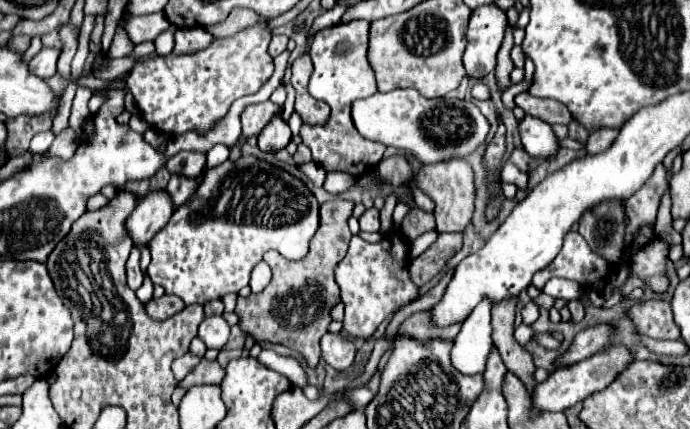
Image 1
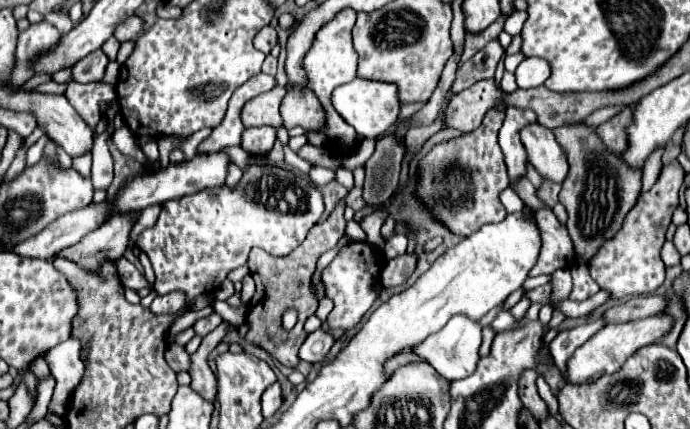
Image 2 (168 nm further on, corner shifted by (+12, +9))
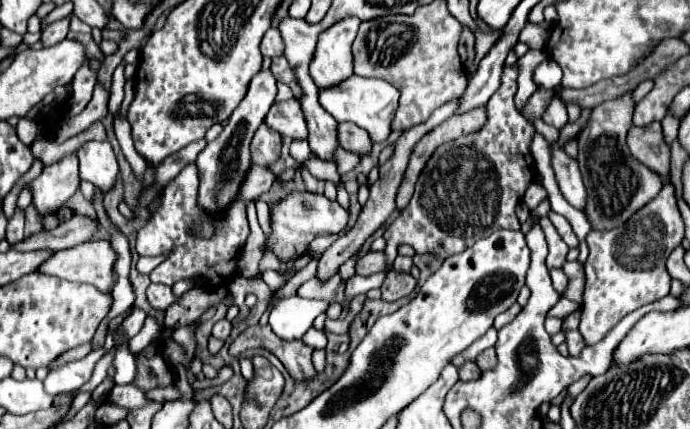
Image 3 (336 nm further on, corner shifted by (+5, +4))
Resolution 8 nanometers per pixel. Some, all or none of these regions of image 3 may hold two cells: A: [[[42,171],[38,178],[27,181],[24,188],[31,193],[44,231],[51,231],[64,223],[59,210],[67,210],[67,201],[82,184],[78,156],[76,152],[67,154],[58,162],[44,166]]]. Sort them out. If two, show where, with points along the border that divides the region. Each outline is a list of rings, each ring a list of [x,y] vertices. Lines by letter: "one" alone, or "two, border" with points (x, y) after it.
A: one

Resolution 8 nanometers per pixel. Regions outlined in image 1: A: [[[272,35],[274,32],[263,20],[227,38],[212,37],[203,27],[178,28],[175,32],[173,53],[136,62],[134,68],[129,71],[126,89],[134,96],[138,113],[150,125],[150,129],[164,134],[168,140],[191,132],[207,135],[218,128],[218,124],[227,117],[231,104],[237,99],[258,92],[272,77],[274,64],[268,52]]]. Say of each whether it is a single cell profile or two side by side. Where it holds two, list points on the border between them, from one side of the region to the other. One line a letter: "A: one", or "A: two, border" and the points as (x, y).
A: two, border (213, 37), (201, 49), (192, 52), (173, 53)

